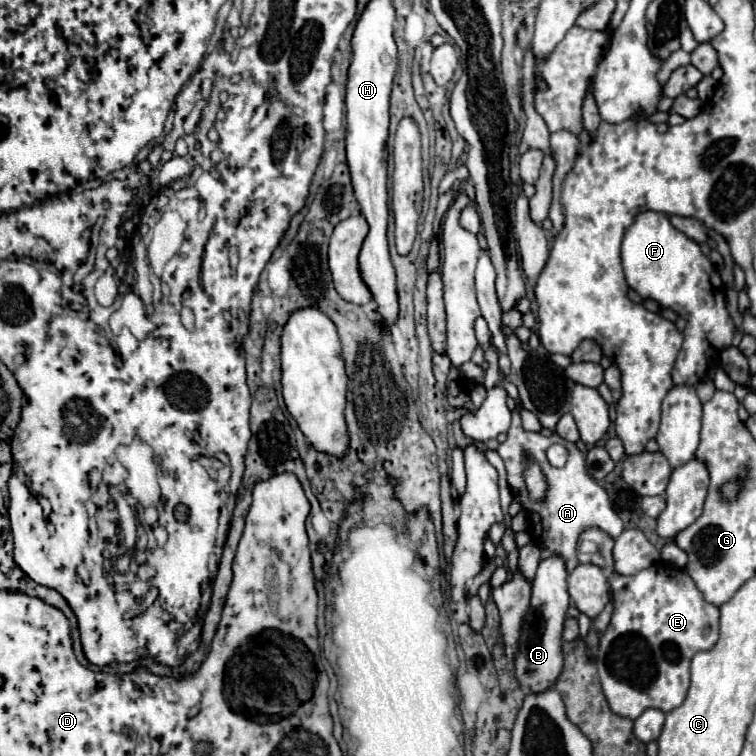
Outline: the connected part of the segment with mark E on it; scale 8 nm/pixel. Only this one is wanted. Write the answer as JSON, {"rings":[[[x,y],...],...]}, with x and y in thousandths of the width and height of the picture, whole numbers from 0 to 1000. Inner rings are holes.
{"rings":[[[861,747],[835,763],[808,758],[806,774],[811,779],[813,808],[806,835],[792,843],[790,885],[808,940],[821,948],[843,951],[858,935],[880,943],[898,935],[911,911],[914,869],[922,861],[940,858],[951,845],[951,803],[933,795],[930,784],[922,779],[906,753],[890,753],[882,747]]]}

